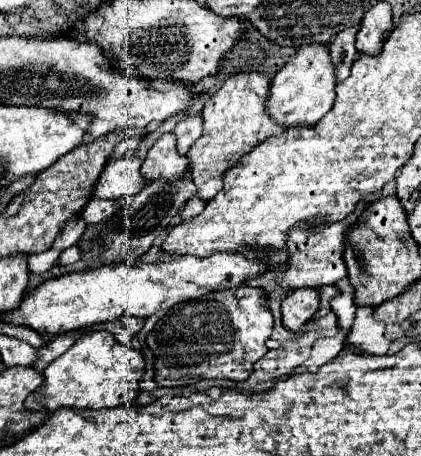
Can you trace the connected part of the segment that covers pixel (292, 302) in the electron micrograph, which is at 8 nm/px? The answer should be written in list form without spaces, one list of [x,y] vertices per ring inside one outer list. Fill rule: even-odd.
[[[295,289],[281,303],[281,323],[289,331],[299,331],[319,309],[319,293],[315,289]]]

